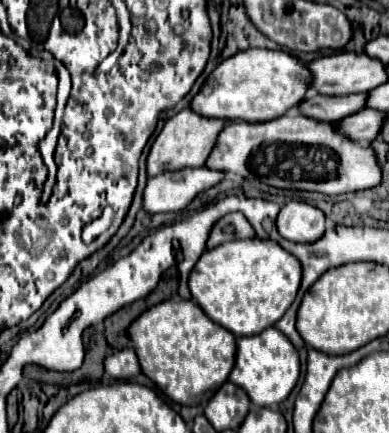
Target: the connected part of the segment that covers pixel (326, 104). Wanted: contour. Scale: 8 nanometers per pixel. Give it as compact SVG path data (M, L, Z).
M309 88L305 103L301 103L303 115L313 115L313 119L321 119L327 123L343 121L345 117L365 109L367 93L355 93L355 95L321 95L315 89Z

